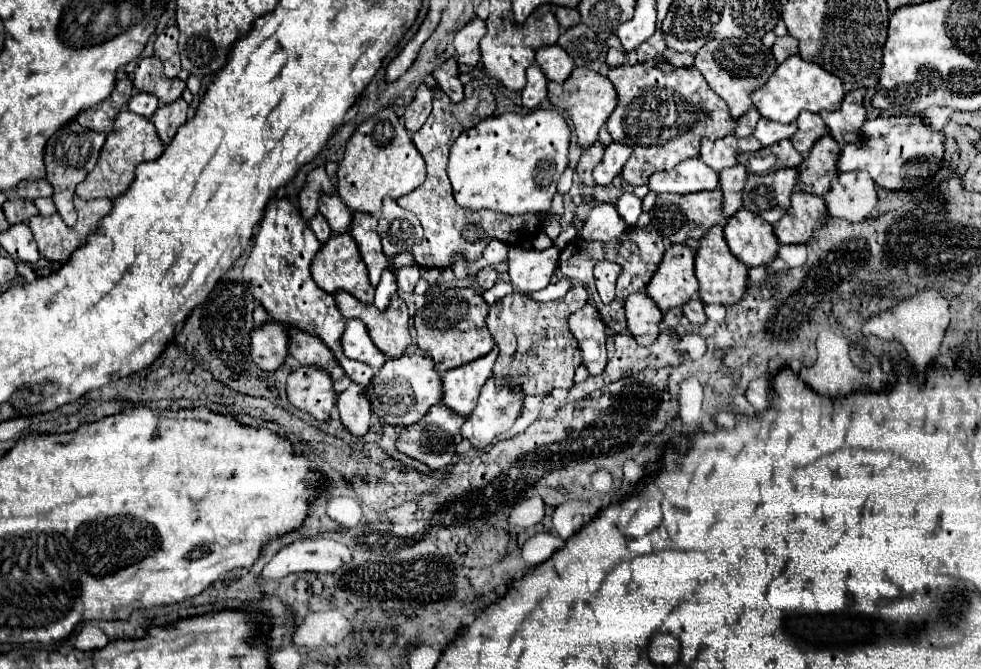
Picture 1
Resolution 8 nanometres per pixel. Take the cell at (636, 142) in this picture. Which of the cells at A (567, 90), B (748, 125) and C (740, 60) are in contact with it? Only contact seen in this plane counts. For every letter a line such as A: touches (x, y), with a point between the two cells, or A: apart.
A: touches (615, 93)
B: touches (734, 127)
C: touches (714, 91)

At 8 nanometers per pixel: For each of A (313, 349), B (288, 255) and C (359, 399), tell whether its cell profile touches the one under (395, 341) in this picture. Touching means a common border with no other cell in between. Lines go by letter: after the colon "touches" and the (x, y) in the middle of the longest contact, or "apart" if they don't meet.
A: apart
B: touches (339, 308)
C: apart

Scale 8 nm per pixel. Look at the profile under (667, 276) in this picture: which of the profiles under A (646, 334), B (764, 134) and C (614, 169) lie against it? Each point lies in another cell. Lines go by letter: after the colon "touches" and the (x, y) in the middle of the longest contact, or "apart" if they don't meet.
A: touches (653, 301)
B: apart
C: apart

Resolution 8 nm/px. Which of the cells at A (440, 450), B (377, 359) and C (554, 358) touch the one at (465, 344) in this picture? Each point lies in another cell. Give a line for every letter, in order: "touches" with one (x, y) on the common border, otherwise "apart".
A: apart
B: apart
C: touches (487, 327)

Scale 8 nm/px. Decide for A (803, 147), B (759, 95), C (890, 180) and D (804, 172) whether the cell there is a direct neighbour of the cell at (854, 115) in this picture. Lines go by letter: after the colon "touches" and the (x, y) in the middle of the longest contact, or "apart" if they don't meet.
A: touches (824, 122)
B: touches (834, 109)
C: touches (858, 137)
D: touches (834, 140)

